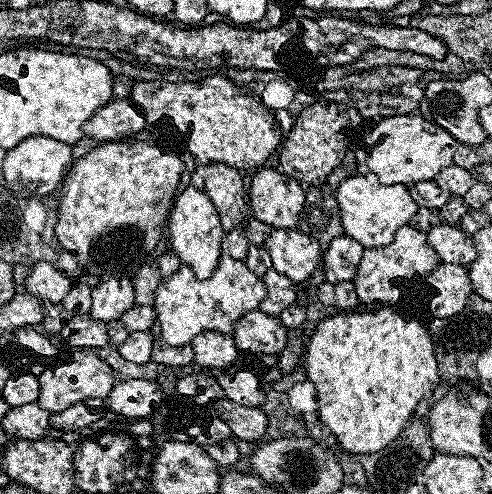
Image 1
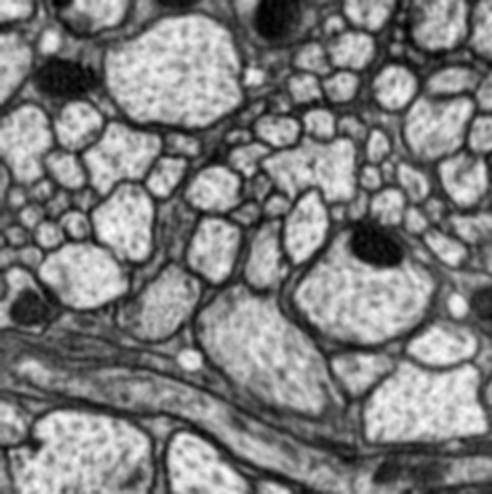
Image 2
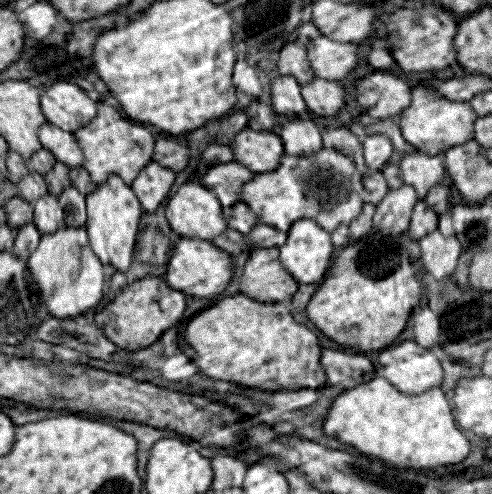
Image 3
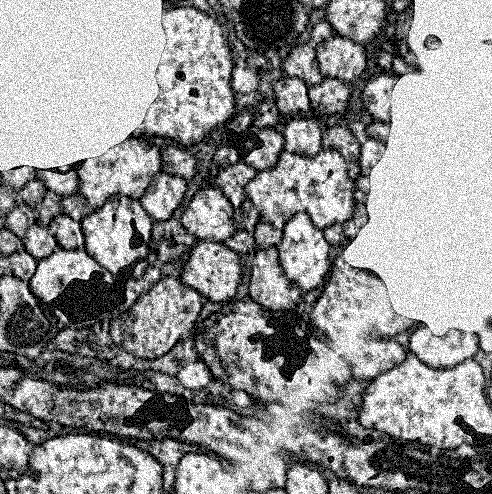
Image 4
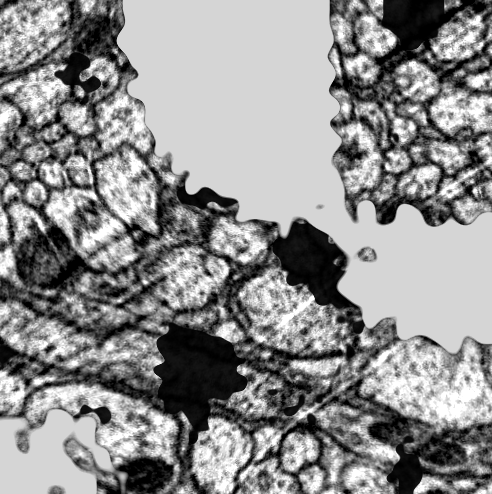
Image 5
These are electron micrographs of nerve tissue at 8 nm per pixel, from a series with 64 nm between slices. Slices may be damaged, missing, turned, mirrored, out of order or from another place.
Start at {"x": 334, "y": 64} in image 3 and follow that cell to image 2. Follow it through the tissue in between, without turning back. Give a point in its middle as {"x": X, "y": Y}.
{"x": 353, "y": 50}

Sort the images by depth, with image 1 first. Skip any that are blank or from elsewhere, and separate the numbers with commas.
1, 2, 4, 5, 3

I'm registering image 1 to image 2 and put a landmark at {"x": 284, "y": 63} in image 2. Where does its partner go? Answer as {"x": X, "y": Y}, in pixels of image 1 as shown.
{"x": 272, "y": 418}

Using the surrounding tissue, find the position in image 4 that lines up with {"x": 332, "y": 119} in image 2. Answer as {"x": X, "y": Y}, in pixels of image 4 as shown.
{"x": 317, "y": 133}

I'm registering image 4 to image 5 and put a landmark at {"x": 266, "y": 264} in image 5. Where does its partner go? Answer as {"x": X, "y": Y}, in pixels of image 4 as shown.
{"x": 239, "y": 297}

